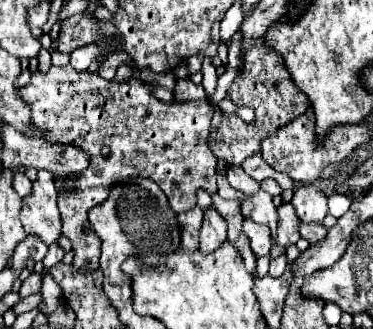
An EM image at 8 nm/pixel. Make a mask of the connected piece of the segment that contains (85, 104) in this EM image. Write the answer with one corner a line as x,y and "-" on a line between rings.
52,66
46,74
42,74
42,72
32,74
30,82
28,82
24,88
20,88
20,94
22,94
22,100
30,106
30,122
34,122
34,128
36,128
36,130
42,130
42,134
40,134
42,140
46,140
46,142
50,142
50,144
74,144
74,146
78,146
80,150
84,150
84,152
90,156
90,164
88,164
88,168
78,176
78,182
74,182
74,190
60,190
62,186
58,186
58,182
56,182
56,188
58,188
58,208
60,208
60,216
62,216
62,236
70,238
70,242
72,242
72,250
74,250
74,264
72,264
72,268
74,268
74,270
90,270
90,272
92,272
92,270
100,268
100,264
98,264
98,258
100,258
100,242
98,242
98,236
94,234
94,230
92,230
92,226
90,226
90,222
88,222
88,210
92,210
94,206
106,202
106,194
108,194
110,186
114,186
114,182
126,182
126,180
130,180
130,178
150,178
150,180
158,182
158,186
162,188
162,192
166,194
166,198
168,198
168,202
170,202
170,208
172,208
176,214
186,212
186,210
190,210
190,208
196,206
196,190
198,190
198,188
202,188
202,190
206,190
206,192
210,192
210,194
216,192
216,158
214,158
214,154
210,152
210,148
208,148
208,144
206,144
206,138
208,138
208,134
210,134
212,114
214,114
214,108
210,106
208,100
194,100
192,106
180,106
180,104
160,102
160,100
156,100
156,98
152,96
152,86
150,86
150,84
144,84
144,82
140,82
140,80
136,80
136,78
132,78
130,82
118,84
116,80
104,80
104,78
100,78
98,74
88,74
88,72
86,72
86,74
78,74
72,66
62,66
62,68

